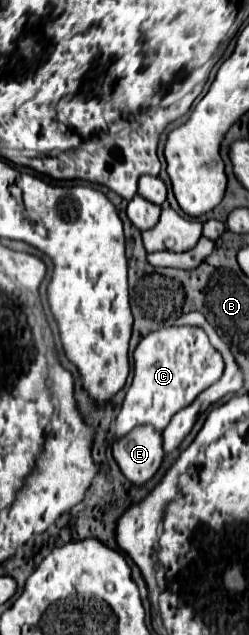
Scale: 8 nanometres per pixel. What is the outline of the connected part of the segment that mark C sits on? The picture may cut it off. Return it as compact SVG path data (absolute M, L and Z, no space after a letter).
M170 326L150 332L134 350L134 378L126 392L126 400L122 402L122 410L116 416L116 438L122 438L134 426L144 424L150 424L156 432L162 432L170 418L184 406L192 404L202 390L218 382L222 372L222 354L216 352L206 332L202 332L198 326Z

